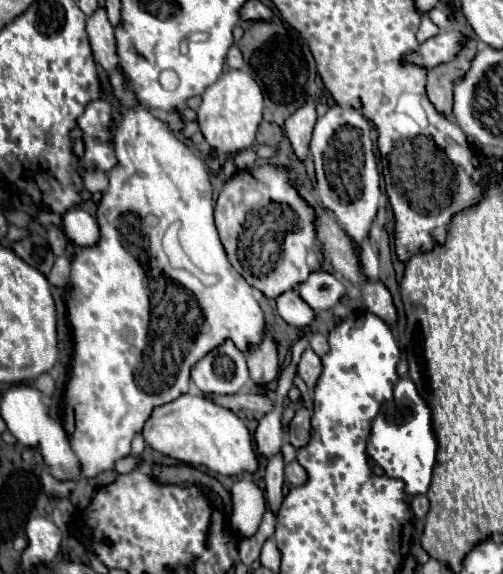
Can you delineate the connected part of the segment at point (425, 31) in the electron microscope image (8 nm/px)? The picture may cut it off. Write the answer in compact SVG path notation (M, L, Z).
M421 16L421 24L419 24L419 30L417 30L417 40L423 42L431 36L437 36L439 34L439 28L429 20L429 16Z

